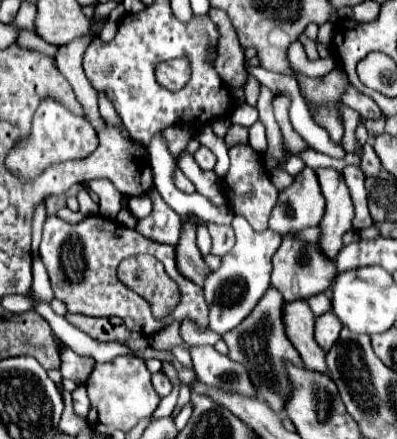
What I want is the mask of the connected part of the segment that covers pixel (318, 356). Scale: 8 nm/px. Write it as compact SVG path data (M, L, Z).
M292 300L284 302L282 308L282 322L286 328L286 336L292 342L292 346L298 350L302 362L306 368L316 372L328 372L326 370L326 352L320 350L320 346L314 340L314 314L306 300Z

